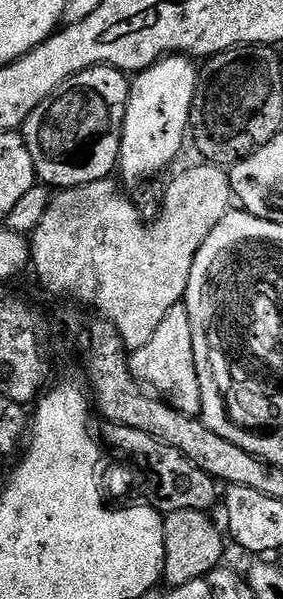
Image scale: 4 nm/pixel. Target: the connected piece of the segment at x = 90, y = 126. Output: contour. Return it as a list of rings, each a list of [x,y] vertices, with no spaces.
[[[97,65],[60,83],[60,87],[28,115],[20,132],[41,184],[58,191],[79,189],[88,183],[107,180],[113,174],[110,172],[118,169],[131,84],[131,78],[122,70]]]

